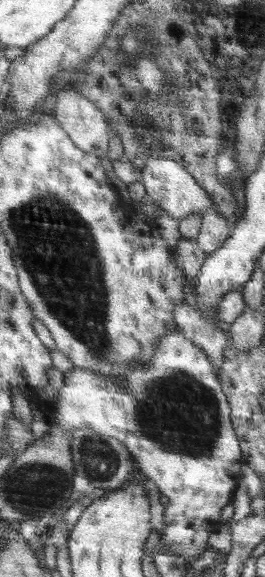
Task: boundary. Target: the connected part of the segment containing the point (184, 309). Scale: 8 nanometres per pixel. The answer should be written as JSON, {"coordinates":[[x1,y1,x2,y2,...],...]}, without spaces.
{"coordinates":[[186,301,176,308,175,320,176,327,183,331,185,338,199,344,211,356,212,364,220,369,224,363,224,349,228,340,219,335,216,328,209,326,198,310]]}

